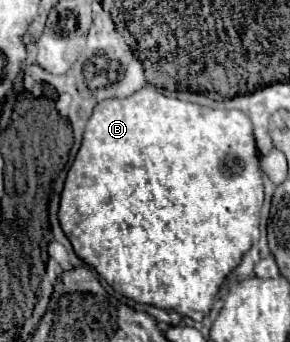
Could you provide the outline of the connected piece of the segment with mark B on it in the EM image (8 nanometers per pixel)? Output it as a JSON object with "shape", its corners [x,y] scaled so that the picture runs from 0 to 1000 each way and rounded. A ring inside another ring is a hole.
{"shape":[[[507,249],[486,266],[459,272],[452,284],[362,289],[328,307],[293,365],[286,418],[259,453],[259,471],[224,523],[224,547],[210,558],[203,652],[238,705],[252,681],[252,728],[266,751],[286,757],[300,775],[314,775],[397,851],[410,851],[438,874],[459,874],[466,886],[507,886],[548,904],[610,909],[617,921],[659,927],[666,939],[693,939],[728,909],[734,874],[762,827],[776,822],[776,810],[831,769],[831,751],[872,722],[872,711],[893,705],[893,617],[907,599],[907,523],[893,500],[893,453],[872,401],[872,365],[838,325],[721,319],[679,301],[603,287],[600,278],[569,284],[534,254]]]}

